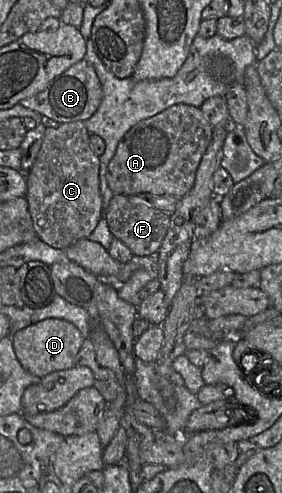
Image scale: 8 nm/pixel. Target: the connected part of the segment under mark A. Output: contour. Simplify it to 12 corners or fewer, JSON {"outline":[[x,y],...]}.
{"outline":[[175,104],[119,142],[114,195],[183,198],[213,137],[200,107]]}

